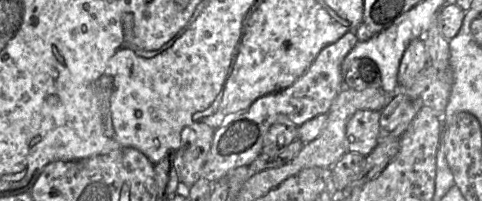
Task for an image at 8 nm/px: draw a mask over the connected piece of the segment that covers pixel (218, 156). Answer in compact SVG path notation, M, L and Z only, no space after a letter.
M348 31L324 47L292 84L256 99L249 107L226 119L215 128L213 141L201 170L201 179L215 183L239 167L248 167L262 152L264 137L275 123L293 123L297 127L320 114L326 114L344 88L341 64L359 40Z

